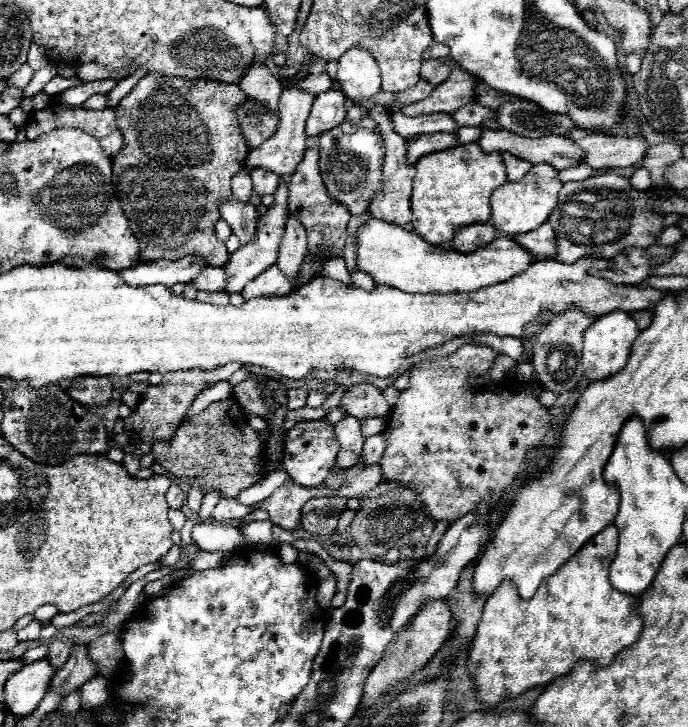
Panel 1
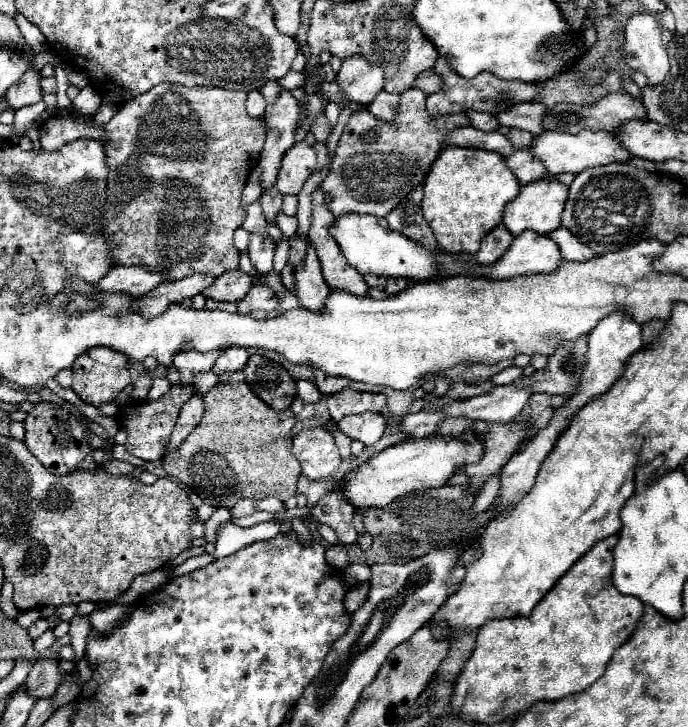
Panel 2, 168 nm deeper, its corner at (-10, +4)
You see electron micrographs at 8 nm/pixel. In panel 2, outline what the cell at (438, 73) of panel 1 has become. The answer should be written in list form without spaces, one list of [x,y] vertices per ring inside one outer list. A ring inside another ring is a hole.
[[[433,70],[421,72],[421,76],[415,80],[413,88],[419,88],[419,90],[423,90],[425,94],[439,92],[439,88],[441,88],[441,78],[439,78],[439,76],[437,76]]]

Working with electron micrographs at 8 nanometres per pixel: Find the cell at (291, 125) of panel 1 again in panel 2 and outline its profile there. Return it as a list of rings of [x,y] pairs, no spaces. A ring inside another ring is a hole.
[[[303,140],[297,142],[285,156],[277,176],[277,190],[281,194],[299,194],[305,180],[317,168],[317,158],[313,148]]]

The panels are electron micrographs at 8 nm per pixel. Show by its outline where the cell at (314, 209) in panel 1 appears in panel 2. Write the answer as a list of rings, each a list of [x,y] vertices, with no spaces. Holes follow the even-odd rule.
[[[317,188],[313,194],[313,222],[307,236],[309,236],[309,242],[317,250],[325,282],[333,290],[345,290],[355,296],[367,296],[369,286],[365,284],[363,274],[359,274],[353,266],[347,264],[345,256],[339,252],[337,242],[329,234],[333,220],[335,216],[329,212],[321,188]]]

